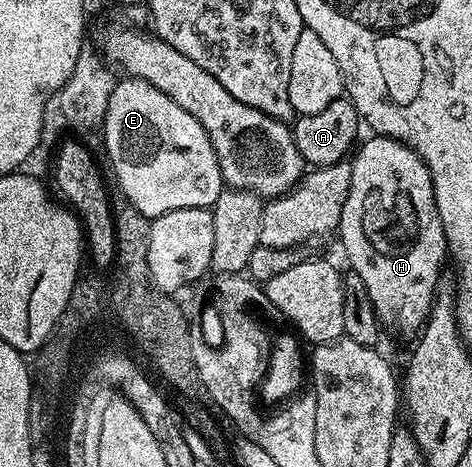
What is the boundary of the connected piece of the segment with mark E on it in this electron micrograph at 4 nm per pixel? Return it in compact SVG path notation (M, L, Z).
M120 78L115 81L102 125L103 132L104 148L112 163L111 175L119 185L119 190L126 194L128 201L143 216L155 218L170 210L183 208L211 209L226 187L222 170L218 166L218 154L214 154L214 146L202 122L198 122L194 114L186 114L178 102L162 94L162 90L158 90L148 80Z

